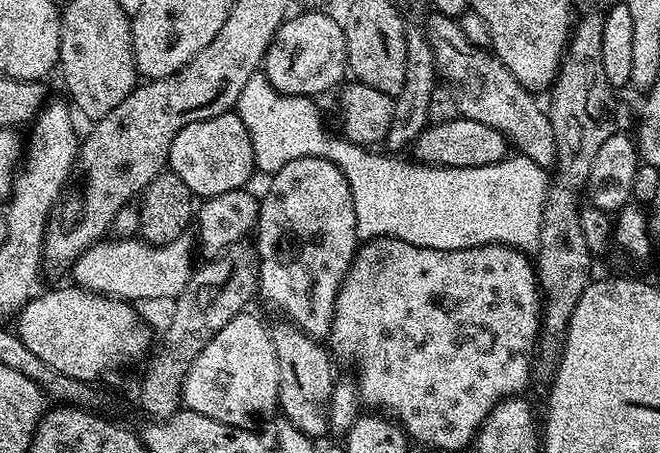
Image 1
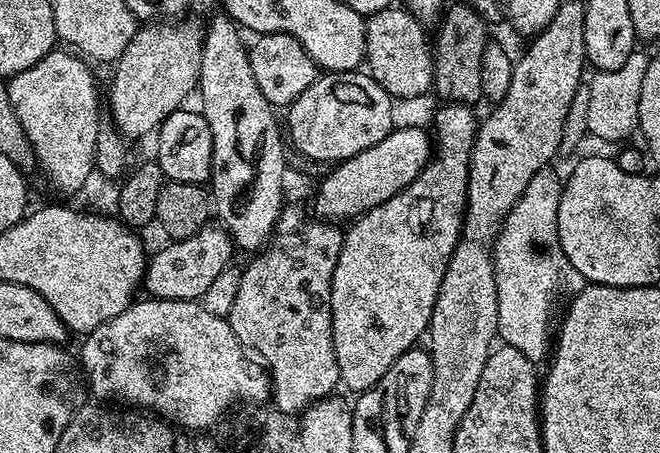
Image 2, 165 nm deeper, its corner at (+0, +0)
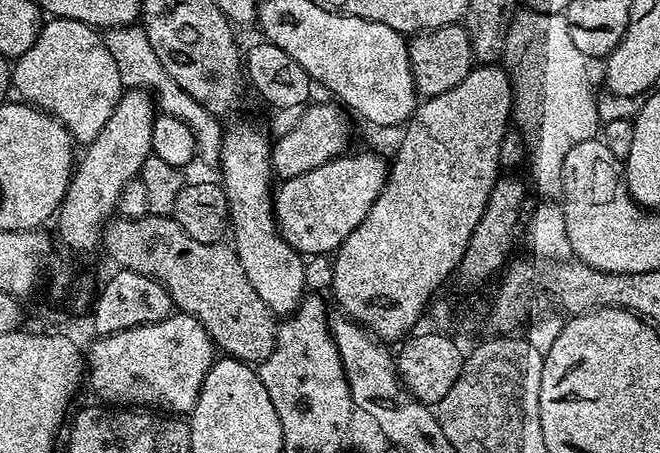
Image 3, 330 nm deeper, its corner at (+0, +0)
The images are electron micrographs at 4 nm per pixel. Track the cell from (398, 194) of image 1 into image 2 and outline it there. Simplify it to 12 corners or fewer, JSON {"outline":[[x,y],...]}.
{"outline":[[534,174],[491,245],[498,336],[540,362],[586,281],[558,238],[561,181]]}

